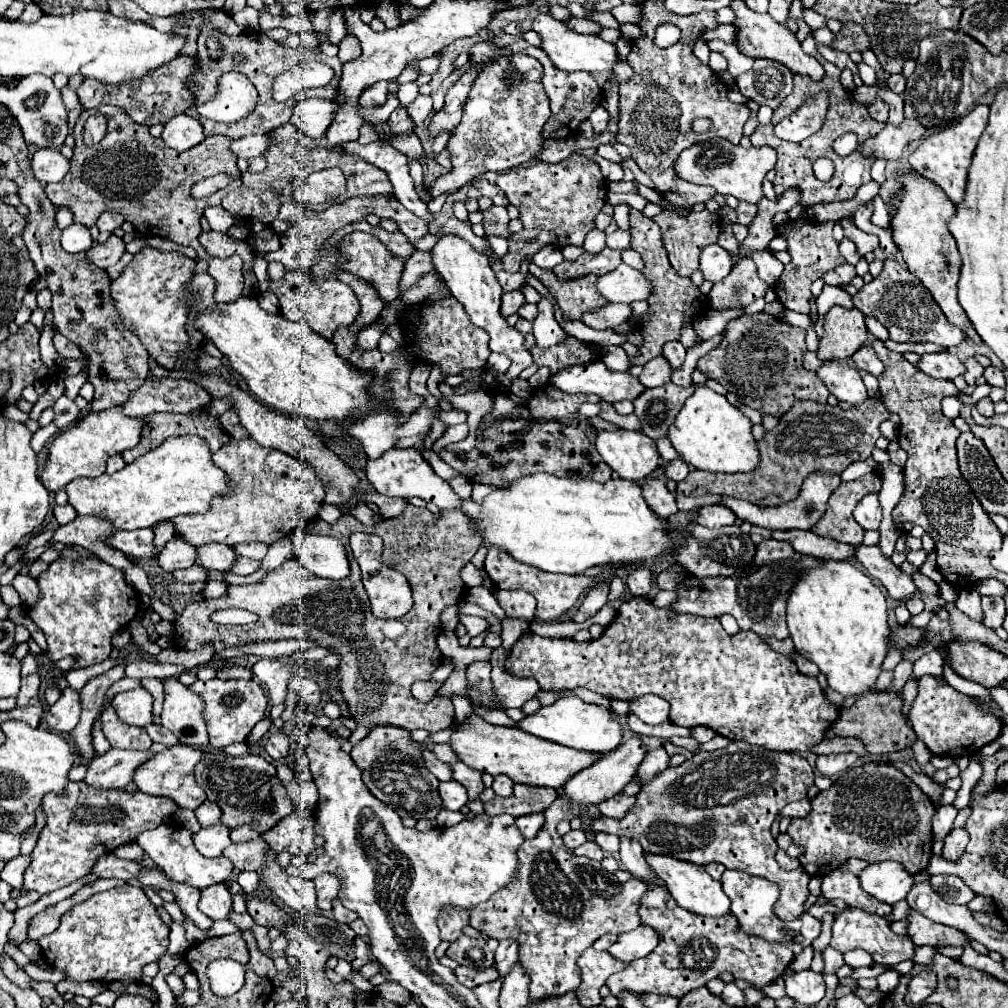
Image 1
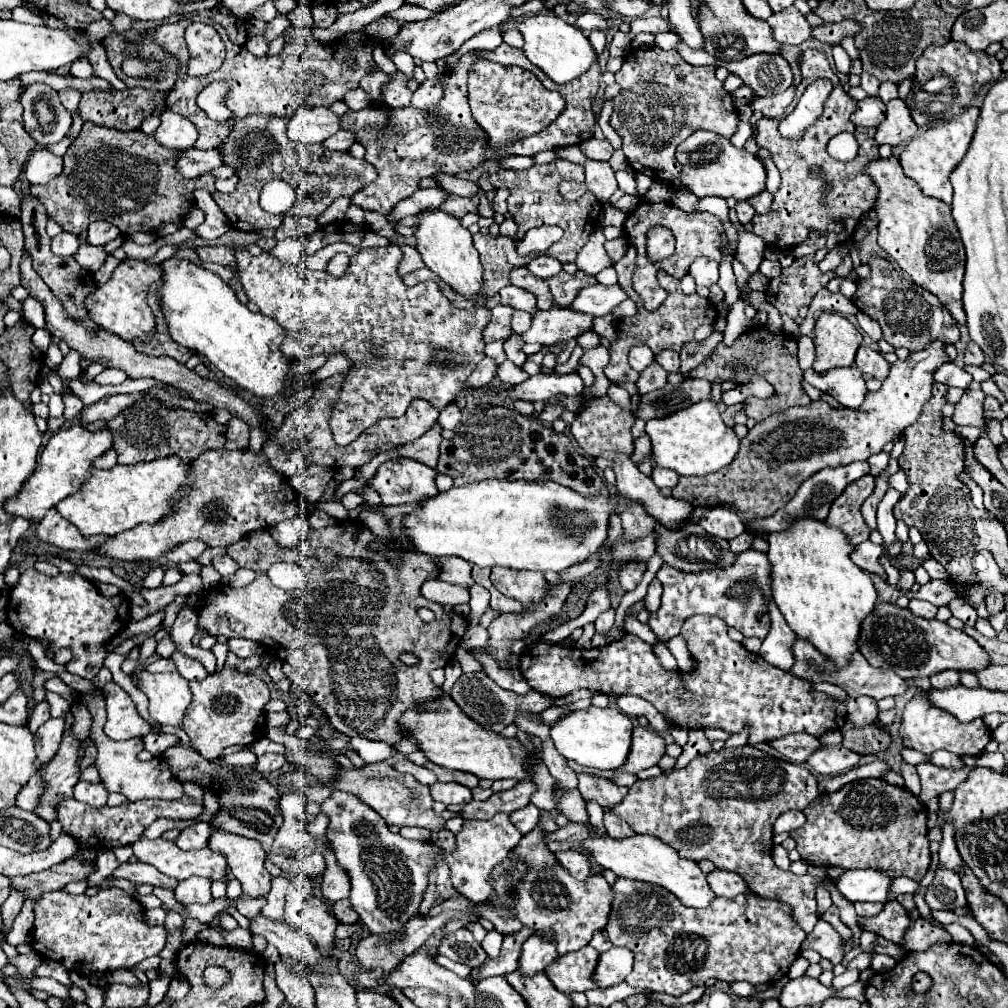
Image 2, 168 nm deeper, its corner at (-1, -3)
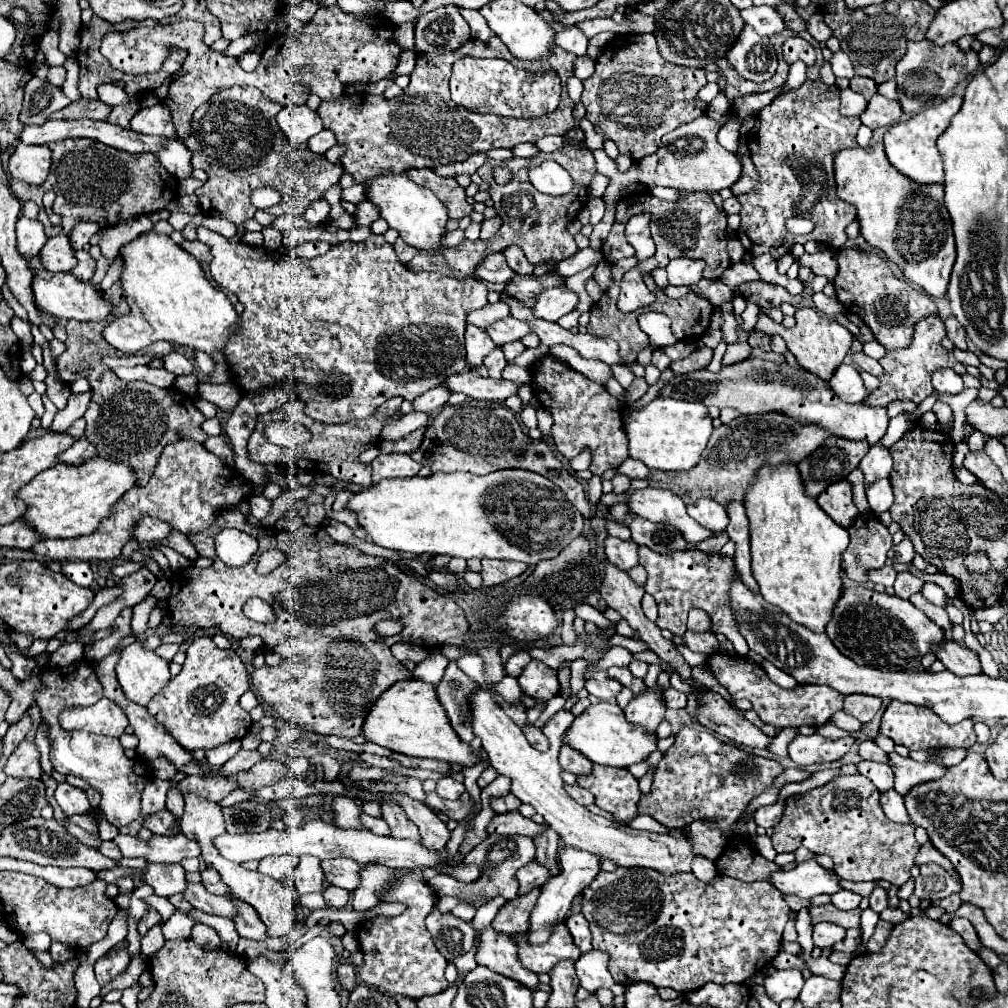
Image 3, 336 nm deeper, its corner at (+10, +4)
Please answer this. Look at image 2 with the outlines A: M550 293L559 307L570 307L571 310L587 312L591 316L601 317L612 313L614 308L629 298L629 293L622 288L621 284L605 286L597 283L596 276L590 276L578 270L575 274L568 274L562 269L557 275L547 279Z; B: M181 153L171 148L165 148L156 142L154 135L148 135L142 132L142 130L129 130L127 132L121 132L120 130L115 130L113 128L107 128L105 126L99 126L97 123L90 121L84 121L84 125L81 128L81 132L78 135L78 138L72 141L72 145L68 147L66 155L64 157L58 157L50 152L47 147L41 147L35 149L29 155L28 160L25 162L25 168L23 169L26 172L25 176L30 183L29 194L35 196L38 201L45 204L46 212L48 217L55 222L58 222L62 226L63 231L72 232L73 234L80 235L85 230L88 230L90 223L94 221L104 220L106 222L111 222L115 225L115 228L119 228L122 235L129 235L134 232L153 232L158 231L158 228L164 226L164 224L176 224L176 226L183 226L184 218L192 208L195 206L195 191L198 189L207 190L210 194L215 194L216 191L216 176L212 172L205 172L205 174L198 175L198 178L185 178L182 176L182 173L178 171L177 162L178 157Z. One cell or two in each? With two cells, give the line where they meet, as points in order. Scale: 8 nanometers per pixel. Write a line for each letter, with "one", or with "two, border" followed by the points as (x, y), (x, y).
A: two, border (596, 283), (584, 287), (569, 306)
B: two, border (63, 158), (60, 173), (47, 183), (30, 185)

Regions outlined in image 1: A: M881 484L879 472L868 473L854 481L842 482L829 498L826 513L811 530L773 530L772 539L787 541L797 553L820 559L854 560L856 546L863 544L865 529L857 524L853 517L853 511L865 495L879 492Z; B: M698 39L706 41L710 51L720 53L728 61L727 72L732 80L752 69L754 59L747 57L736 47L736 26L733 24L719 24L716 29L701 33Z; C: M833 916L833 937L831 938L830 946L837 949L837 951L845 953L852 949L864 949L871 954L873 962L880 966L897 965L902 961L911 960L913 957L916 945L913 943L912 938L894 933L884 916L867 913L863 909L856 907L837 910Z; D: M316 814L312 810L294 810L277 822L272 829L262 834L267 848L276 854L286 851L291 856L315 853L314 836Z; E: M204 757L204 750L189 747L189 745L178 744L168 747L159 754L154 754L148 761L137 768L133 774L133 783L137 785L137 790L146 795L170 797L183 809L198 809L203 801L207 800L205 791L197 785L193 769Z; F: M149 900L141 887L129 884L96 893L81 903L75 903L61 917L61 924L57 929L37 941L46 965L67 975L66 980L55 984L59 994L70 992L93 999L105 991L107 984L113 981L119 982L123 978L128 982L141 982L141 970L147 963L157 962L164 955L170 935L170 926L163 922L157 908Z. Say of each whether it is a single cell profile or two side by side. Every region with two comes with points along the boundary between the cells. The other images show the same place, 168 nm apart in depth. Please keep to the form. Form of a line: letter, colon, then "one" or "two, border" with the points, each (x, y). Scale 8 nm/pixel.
A: two, border (810, 530), (817, 535), (830, 537), (855, 546)
B: two, border (706, 41), (711, 38), (720, 38), (735, 44)
C: one
D: one
E: one
F: two, border (67, 979), (79, 981), (99, 980), (106, 985)

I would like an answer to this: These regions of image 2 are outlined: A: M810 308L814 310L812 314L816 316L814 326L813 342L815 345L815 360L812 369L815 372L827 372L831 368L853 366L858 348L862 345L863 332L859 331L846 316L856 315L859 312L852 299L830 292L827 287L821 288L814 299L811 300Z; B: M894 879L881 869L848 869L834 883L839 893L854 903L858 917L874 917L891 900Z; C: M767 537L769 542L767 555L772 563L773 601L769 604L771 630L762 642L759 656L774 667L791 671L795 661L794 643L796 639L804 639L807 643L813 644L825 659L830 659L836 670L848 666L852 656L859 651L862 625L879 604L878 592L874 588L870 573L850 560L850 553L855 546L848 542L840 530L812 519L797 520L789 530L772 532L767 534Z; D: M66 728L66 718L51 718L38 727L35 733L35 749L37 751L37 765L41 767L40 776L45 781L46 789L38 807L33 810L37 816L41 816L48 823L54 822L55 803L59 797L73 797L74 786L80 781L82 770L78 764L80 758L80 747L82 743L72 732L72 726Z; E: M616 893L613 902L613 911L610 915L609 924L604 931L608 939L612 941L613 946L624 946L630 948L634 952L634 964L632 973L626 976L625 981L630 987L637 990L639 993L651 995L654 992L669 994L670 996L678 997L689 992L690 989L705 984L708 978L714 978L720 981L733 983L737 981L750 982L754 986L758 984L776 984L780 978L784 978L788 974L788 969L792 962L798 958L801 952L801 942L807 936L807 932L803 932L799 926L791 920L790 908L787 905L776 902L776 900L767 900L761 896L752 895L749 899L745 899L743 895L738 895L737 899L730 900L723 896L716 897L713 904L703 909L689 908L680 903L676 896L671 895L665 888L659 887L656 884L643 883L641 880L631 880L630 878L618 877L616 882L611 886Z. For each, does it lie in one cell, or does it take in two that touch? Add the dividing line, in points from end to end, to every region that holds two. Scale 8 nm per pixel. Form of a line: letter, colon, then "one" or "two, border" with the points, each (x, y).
A: two, border (816, 316), (820, 312), (827, 311), (838, 312), (845, 316)
B: two, border (854, 903), (859, 900), (884, 904)
C: two, border (773, 600), (783, 615), (785, 622), (797, 638)
D: two, border (64, 731), (55, 754), (41, 767)
E: one

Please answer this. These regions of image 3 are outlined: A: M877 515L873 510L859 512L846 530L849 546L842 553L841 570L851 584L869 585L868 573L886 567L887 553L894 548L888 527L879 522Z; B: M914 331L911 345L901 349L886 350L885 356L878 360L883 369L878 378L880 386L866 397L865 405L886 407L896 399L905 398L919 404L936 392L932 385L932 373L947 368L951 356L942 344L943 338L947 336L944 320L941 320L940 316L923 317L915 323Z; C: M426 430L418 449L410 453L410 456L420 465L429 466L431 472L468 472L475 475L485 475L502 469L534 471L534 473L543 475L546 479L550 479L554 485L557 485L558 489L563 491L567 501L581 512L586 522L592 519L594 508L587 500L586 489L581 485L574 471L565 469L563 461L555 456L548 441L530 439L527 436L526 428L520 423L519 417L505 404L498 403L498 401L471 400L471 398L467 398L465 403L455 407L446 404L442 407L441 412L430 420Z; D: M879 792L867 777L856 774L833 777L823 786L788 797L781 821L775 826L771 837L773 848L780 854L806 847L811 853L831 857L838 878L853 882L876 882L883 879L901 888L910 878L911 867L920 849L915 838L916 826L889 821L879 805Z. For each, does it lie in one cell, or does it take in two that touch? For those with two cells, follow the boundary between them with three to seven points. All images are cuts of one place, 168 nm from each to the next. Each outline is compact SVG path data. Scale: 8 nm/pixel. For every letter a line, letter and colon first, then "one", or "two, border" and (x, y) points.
A: one
B: one
C: one
D: one

